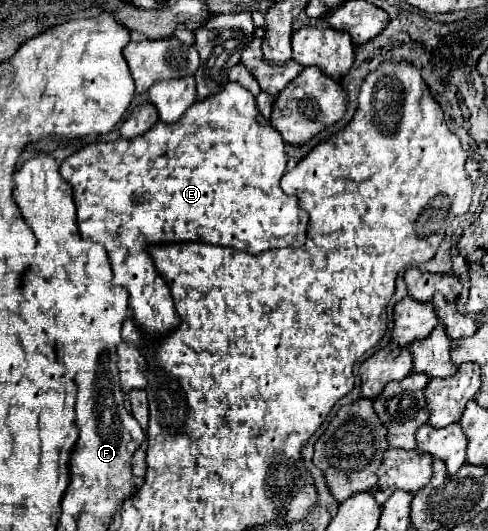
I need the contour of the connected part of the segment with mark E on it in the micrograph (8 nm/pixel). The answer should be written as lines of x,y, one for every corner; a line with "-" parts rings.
227,82
221,94
195,102
175,124
157,122
137,138
95,142
75,150
63,160
61,176
73,186
79,232
105,246
113,268
113,282
129,292
133,320
147,334
163,336
179,324
179,318
171,292
157,274
147,246
161,242
207,242
249,254
271,248
299,248
305,242
309,218
297,198
287,196
279,186
285,164
285,142
259,112
255,96
243,86

